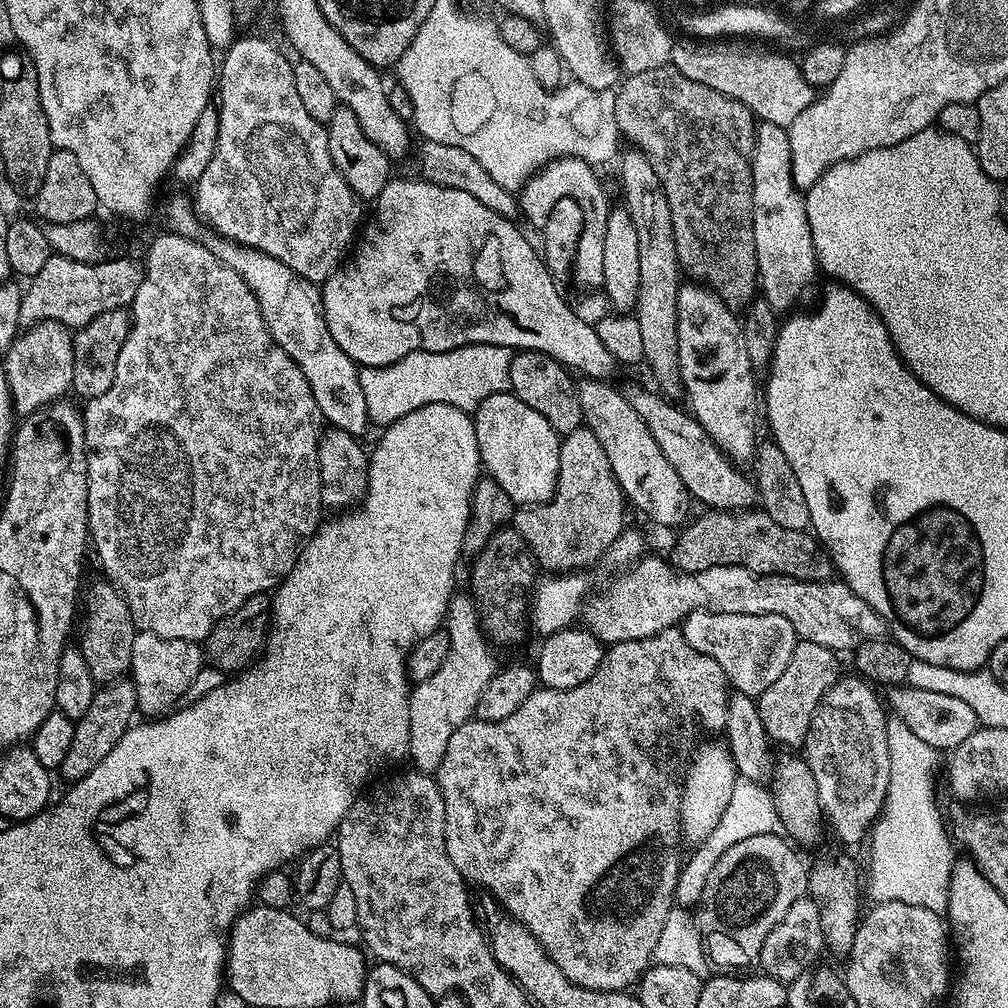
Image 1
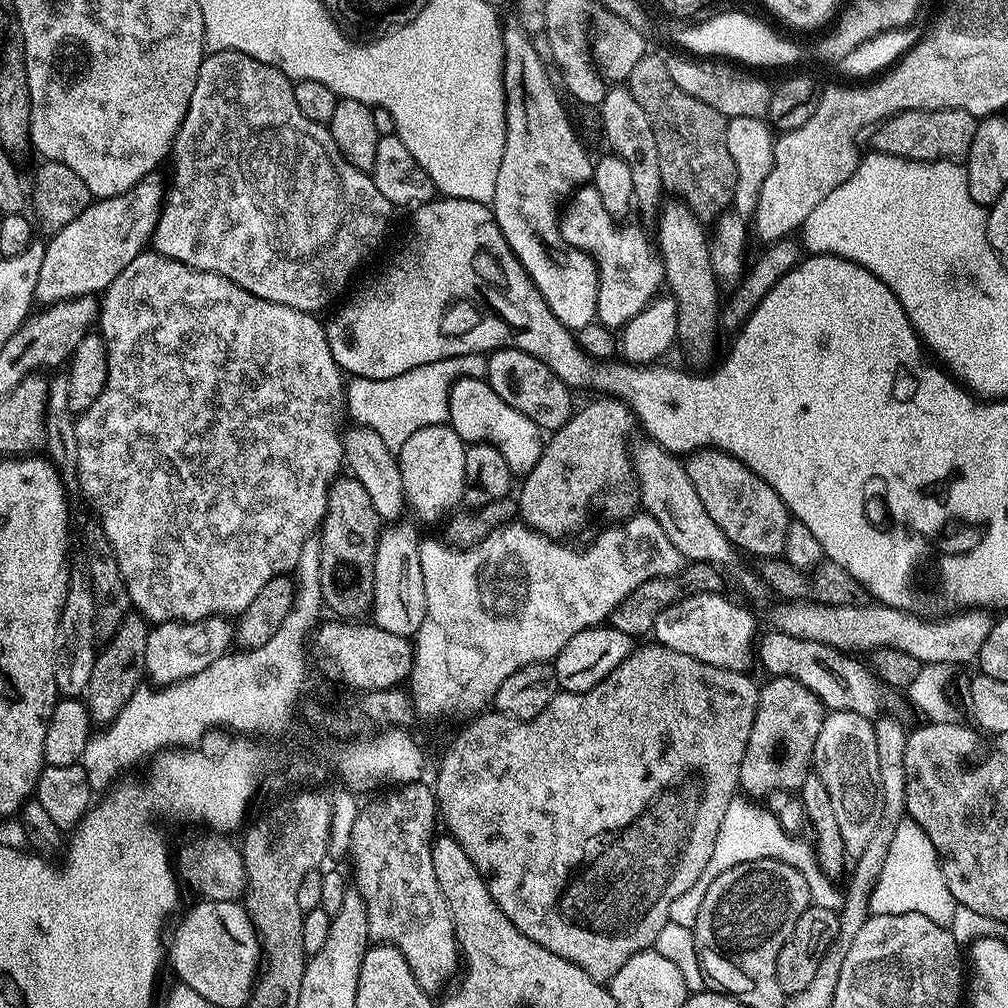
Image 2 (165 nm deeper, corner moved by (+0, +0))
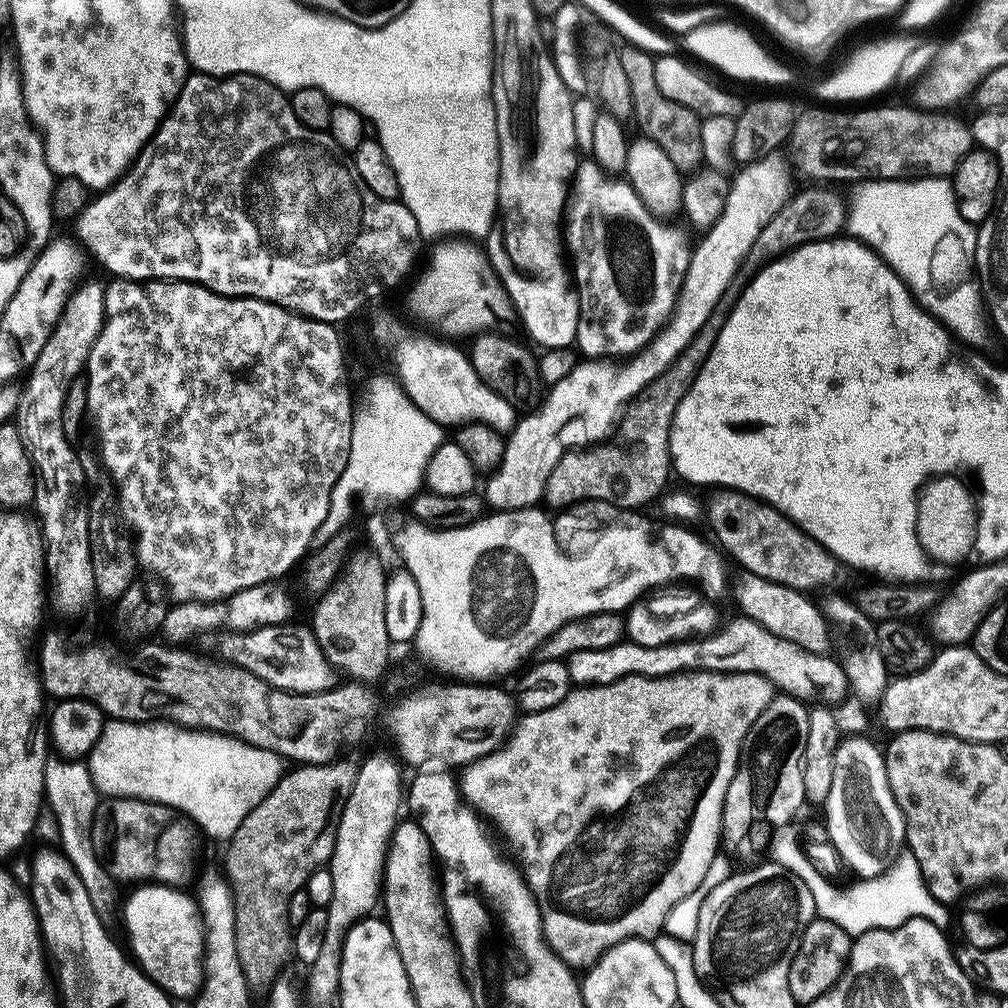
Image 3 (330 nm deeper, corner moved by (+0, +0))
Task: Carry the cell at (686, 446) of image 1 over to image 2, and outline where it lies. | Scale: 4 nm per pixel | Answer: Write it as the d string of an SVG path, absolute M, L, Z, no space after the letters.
M718 448L691 453L683 466L686 474L690 474L690 482L694 482L698 498L702 498L702 506L706 506L706 514L714 518L718 530L726 534L733 546L741 553L749 552L759 558L783 557L790 513L765 480L755 476L738 458Z

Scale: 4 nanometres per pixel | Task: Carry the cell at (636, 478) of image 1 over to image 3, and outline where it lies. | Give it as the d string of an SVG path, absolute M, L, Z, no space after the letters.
M744 574L741 577L736 602L747 619L758 622L763 628L770 630L770 634L778 634L778 638L786 638L786 642L794 642L794 646L802 646L802 650L823 654L829 651L833 629L821 605L815 604L811 595L751 574Z

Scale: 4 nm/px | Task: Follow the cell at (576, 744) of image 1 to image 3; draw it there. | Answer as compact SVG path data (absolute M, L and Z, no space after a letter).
M675 672L673 676L627 676L609 684L576 686L573 687L571 692L566 694L566 698L562 698L562 702L558 702L558 706L550 706L550 710L530 712L523 715L513 729L509 742L505 743L503 748L497 752L492 752L488 756L483 756L480 760L474 761L463 769L464 778L463 776L461 777L458 787L465 801L471 804L481 817L487 818L489 821L492 819L504 831L505 838L516 847L516 852L520 855L521 861L519 860L519 863L522 865L525 879L532 893L536 895L536 901L540 904L540 916L544 919L544 936L548 940L548 945L568 963L569 968L573 970L587 970L591 968L594 961L603 952L610 950L615 944L623 940L655 938L661 935L662 929L667 922L667 915L674 909L674 906L678 905L678 902L681 902L688 894L693 893L697 889L698 884L705 877L706 870L710 867L710 862L717 856L718 849L722 844L720 839L720 823L724 813L726 790L730 786L730 778L734 778L736 773L736 764L740 760L740 751L744 745L744 739L750 730L750 726L754 722L758 722L758 714L762 714L762 710L766 710L766 706L770 706L773 695L774 689L771 681L768 680L768 677L757 672Z

